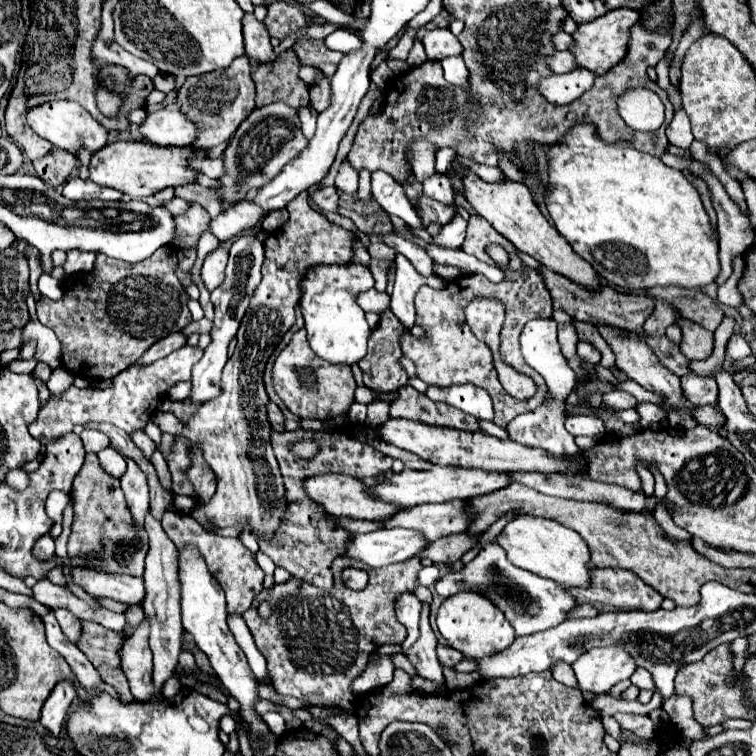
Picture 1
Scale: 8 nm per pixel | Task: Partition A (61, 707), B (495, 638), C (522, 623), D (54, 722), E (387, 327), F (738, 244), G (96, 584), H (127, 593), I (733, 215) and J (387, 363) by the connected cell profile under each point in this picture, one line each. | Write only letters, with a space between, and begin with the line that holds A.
A D
B
C
E J
F I
G H

